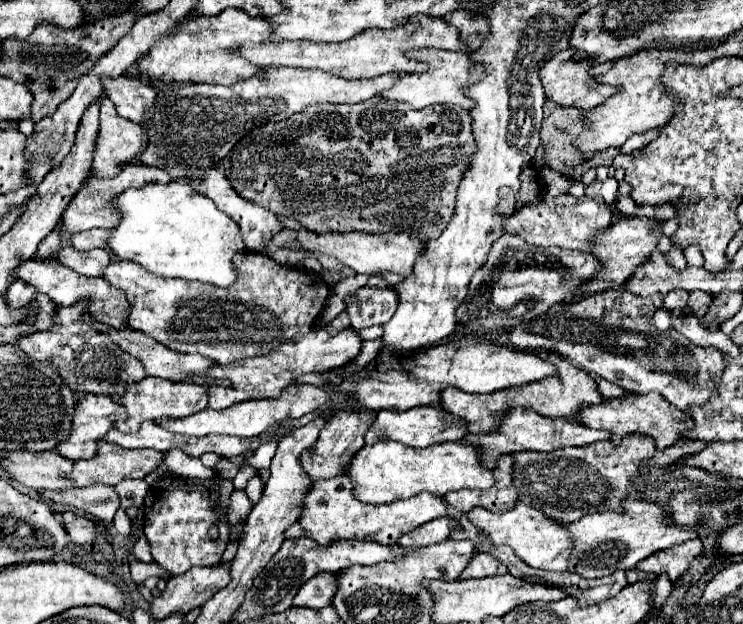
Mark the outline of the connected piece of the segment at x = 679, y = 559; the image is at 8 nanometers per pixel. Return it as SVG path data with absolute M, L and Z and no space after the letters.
M689 540L677 546L671 546L663 552L657 552L655 556L649 556L647 560L643 560L643 564L637 564L637 568L641 572L653 572L653 574L667 574L673 582L679 580L691 566L691 562L701 556L703 552L703 542L697 540Z

